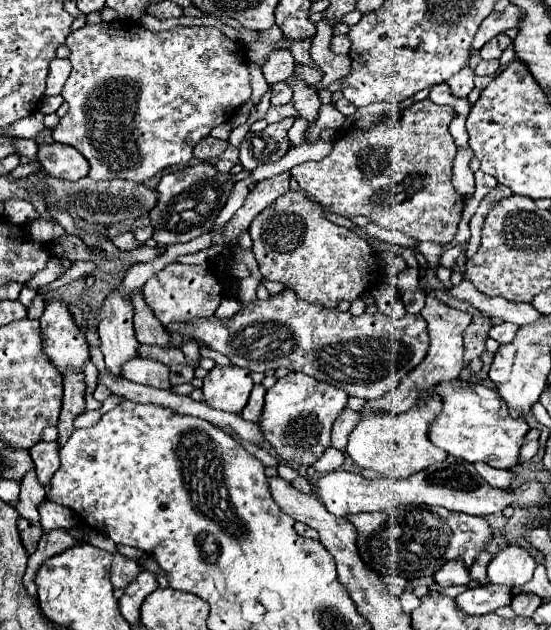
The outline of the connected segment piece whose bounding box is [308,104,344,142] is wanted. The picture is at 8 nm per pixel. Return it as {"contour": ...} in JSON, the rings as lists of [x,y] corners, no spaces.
{"contour":[[[324,104],[320,108],[320,116],[318,116],[318,122],[310,128],[310,140],[316,142],[320,140],[320,132],[324,128],[334,128],[334,126],[342,126],[344,124],[344,116],[334,108],[334,104]]]}

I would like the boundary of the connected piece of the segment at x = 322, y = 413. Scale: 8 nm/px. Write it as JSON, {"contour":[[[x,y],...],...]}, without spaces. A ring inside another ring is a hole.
{"contour":[[[290,372],[288,376],[278,378],[276,384],[266,392],[266,404],[258,424],[264,438],[274,446],[282,460],[286,460],[290,466],[310,466],[330,446],[332,424],[344,410],[346,400],[348,396],[344,390],[318,382],[310,376]]]}

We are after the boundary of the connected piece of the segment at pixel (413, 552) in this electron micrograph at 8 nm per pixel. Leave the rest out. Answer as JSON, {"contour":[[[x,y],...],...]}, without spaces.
{"contour":[[[400,506],[384,512],[350,514],[348,520],[358,532],[358,552],[364,564],[378,576],[398,574],[406,580],[414,576],[432,576],[450,560],[462,558],[472,568],[478,554],[488,548],[494,534],[490,524],[480,516],[468,516],[440,506]]]}

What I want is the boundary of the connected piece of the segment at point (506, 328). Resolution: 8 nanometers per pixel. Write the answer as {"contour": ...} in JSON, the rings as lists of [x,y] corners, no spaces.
{"contour":[[[504,322],[504,324],[500,324],[500,326],[494,326],[494,328],[490,328],[488,336],[492,336],[494,340],[498,340],[500,344],[510,344],[510,342],[516,338],[518,330],[520,330],[520,326],[518,326],[518,324]]]}

